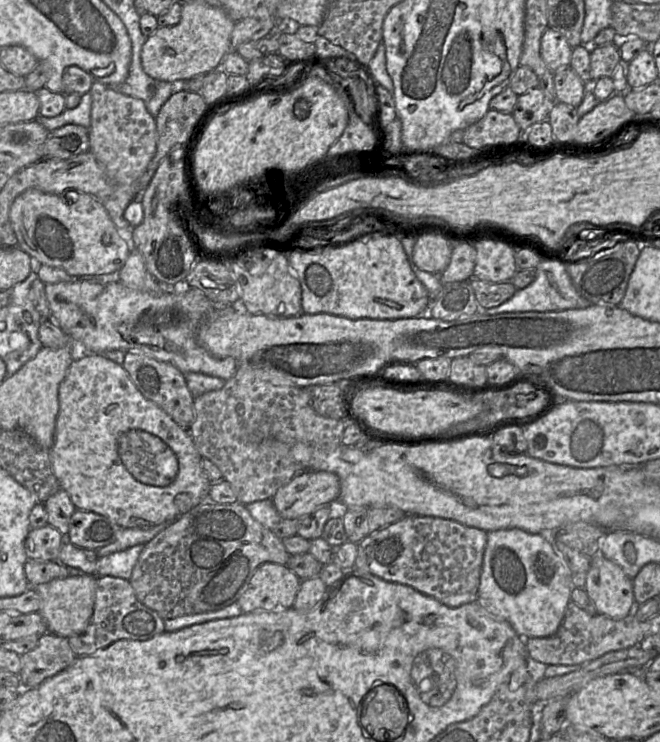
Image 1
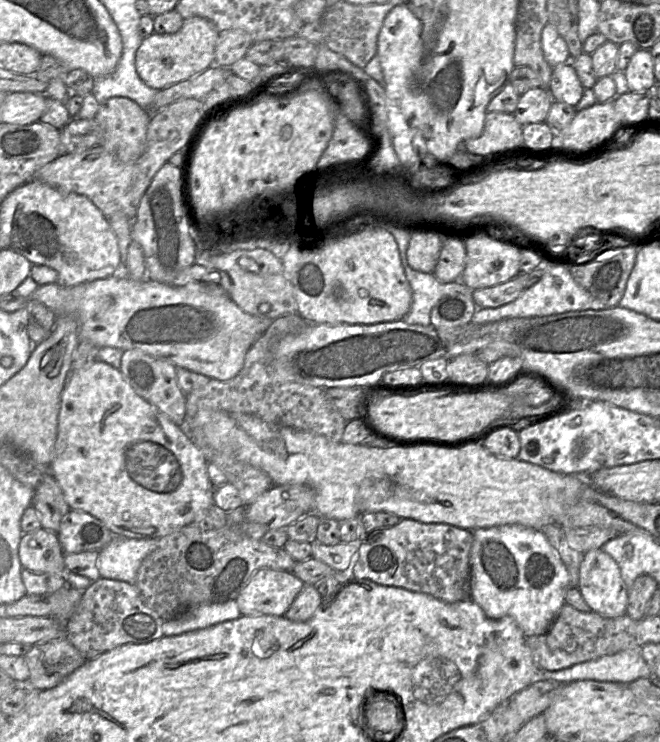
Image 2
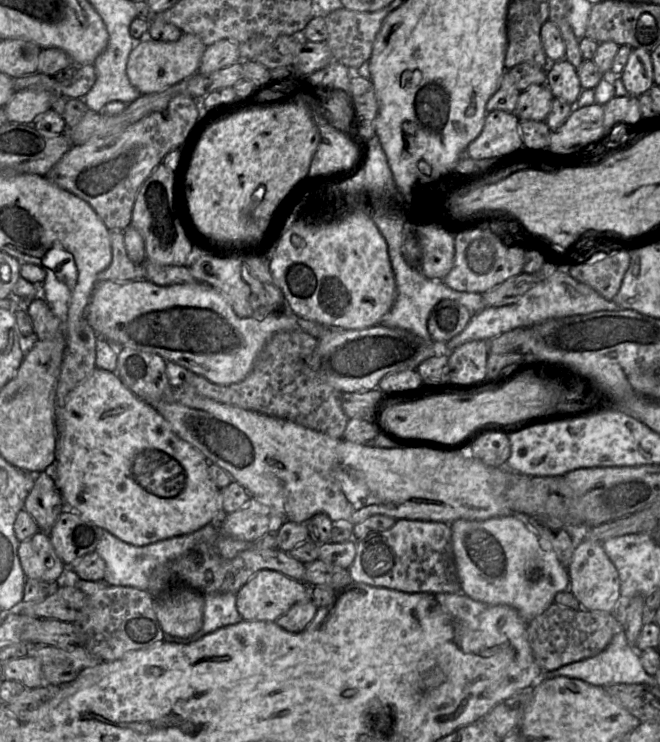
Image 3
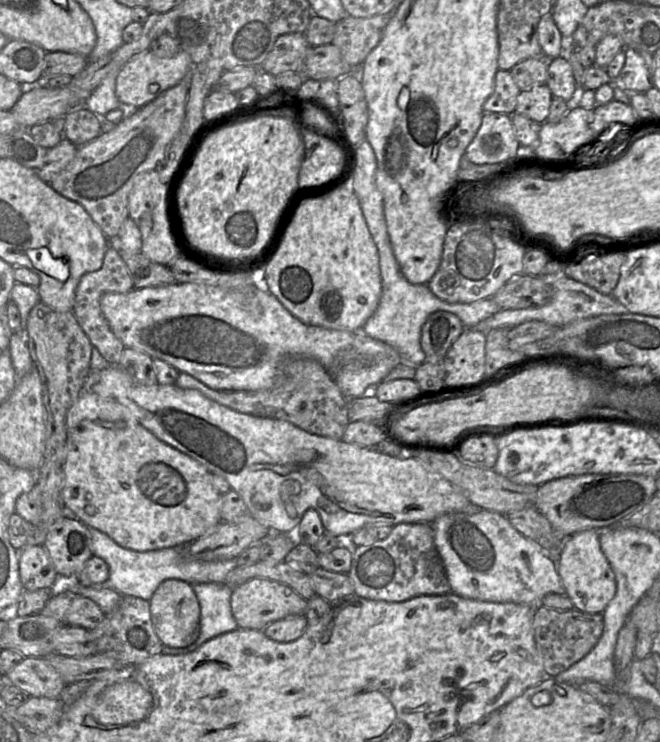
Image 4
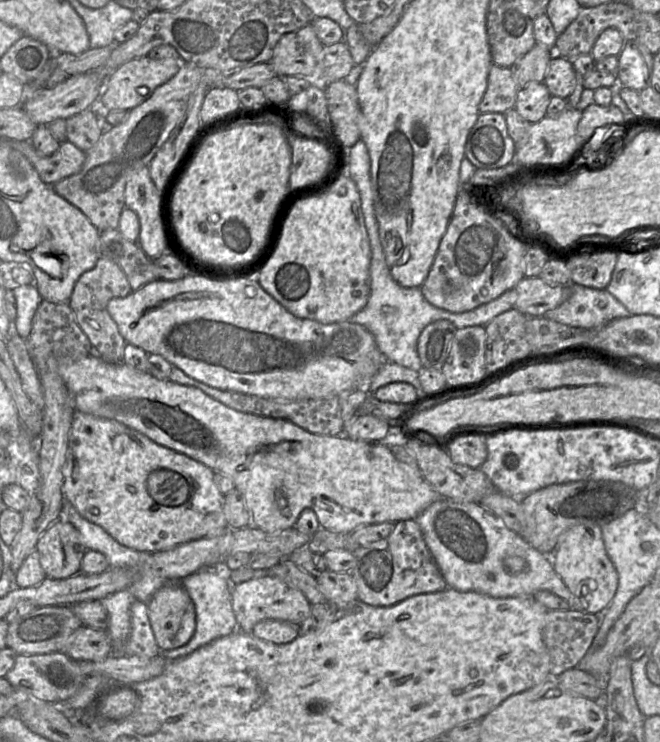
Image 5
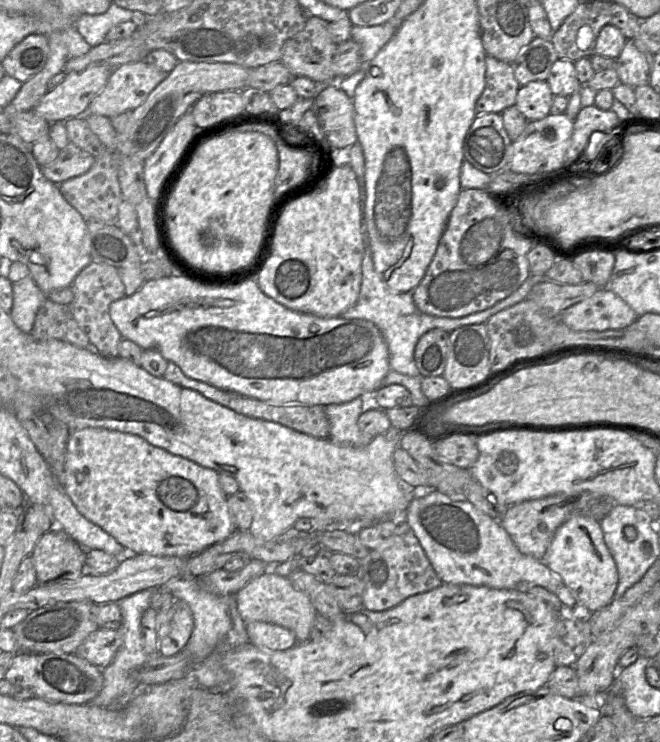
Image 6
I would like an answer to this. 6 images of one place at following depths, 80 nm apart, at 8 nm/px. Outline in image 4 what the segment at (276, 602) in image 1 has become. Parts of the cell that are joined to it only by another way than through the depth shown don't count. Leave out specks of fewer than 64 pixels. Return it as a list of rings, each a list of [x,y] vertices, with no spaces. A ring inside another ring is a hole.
[[[256,577],[233,589],[231,610],[238,628],[262,630],[273,621],[294,615],[305,615],[308,601],[291,587],[278,581]]]

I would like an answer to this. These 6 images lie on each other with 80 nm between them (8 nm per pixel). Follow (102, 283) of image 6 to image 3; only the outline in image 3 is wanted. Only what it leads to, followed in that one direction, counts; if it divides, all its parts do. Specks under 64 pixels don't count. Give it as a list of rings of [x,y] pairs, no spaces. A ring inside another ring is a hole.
[[[111,231],[111,264],[96,277],[96,283],[110,280],[115,282],[129,282],[140,278],[139,265],[133,263],[126,251],[123,231]]]

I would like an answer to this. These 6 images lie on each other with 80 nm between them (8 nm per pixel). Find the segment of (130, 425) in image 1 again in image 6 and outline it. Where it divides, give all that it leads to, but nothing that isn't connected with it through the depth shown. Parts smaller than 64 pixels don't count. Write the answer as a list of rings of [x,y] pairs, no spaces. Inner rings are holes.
[[[84,428],[70,432],[63,487],[78,512],[112,536],[125,551],[188,558],[223,541],[236,530],[218,476],[215,470],[153,446],[138,435]]]

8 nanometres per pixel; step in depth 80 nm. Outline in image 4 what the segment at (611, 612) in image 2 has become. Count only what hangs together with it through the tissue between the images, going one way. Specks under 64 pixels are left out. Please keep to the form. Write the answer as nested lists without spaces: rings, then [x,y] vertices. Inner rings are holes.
[[[599,530],[579,531],[567,538],[556,557],[557,570],[574,608],[584,613],[602,613],[616,593],[615,574],[600,548]]]

